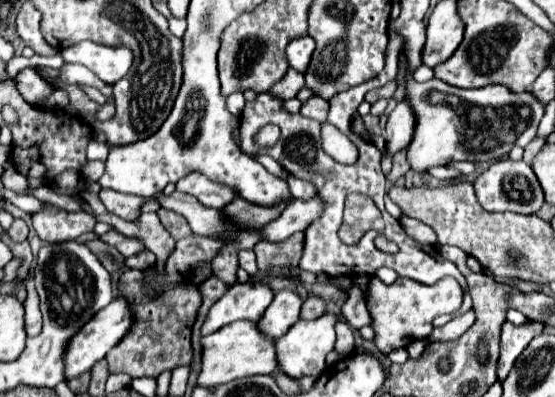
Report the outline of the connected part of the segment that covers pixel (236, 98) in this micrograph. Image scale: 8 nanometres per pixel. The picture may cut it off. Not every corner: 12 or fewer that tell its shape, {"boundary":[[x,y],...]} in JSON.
{"boundary":[[241,91],[227,97],[227,109],[239,115],[245,107]]}

